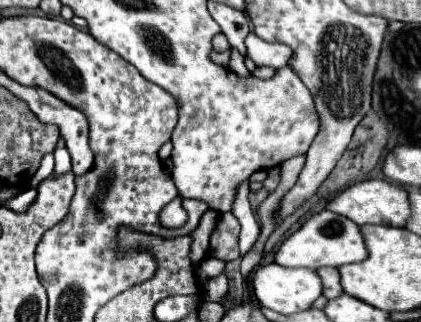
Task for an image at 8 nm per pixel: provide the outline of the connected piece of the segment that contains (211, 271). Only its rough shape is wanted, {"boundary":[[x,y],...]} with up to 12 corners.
{"boundary":[[207,257],[195,273],[205,285],[225,269],[223,261]]}

